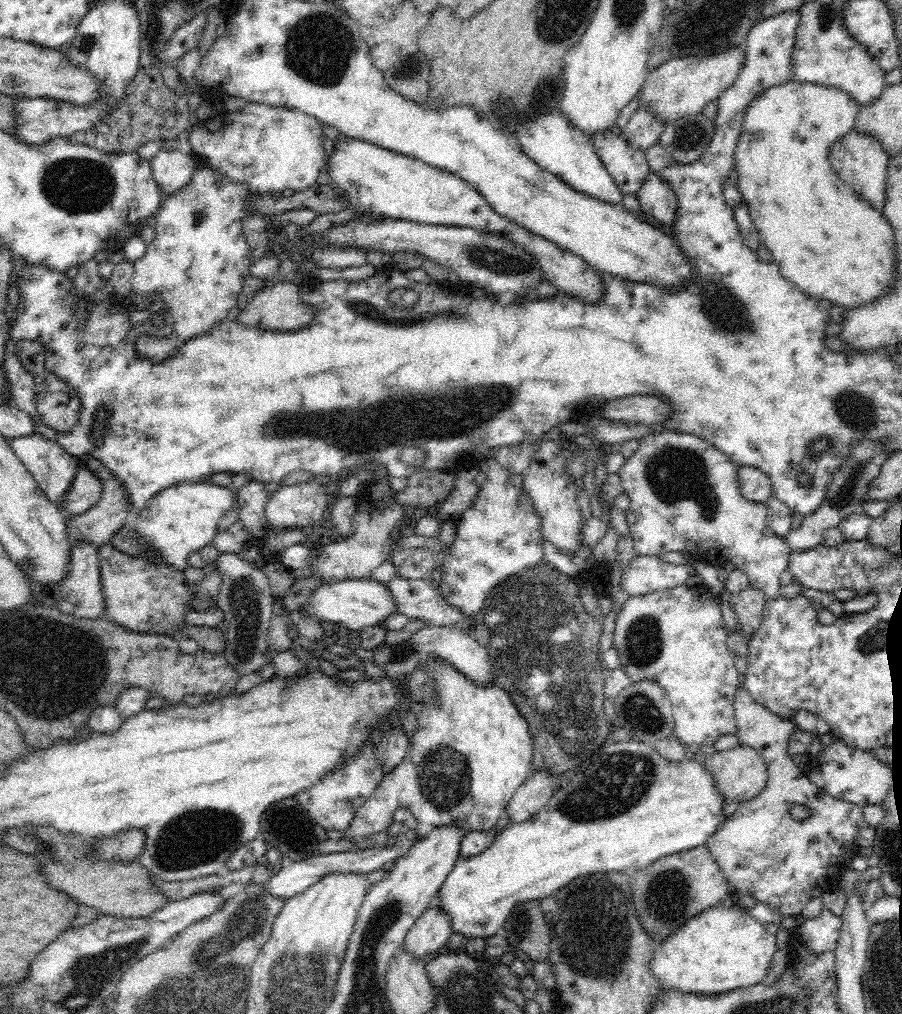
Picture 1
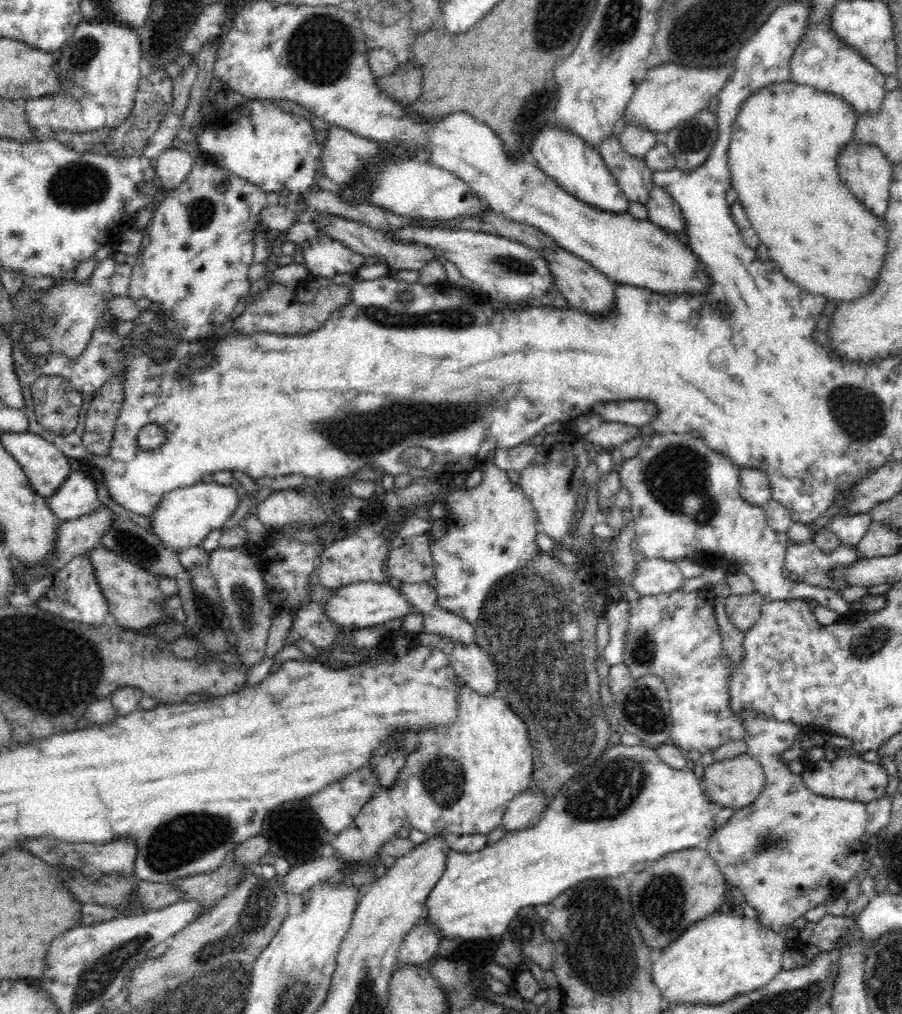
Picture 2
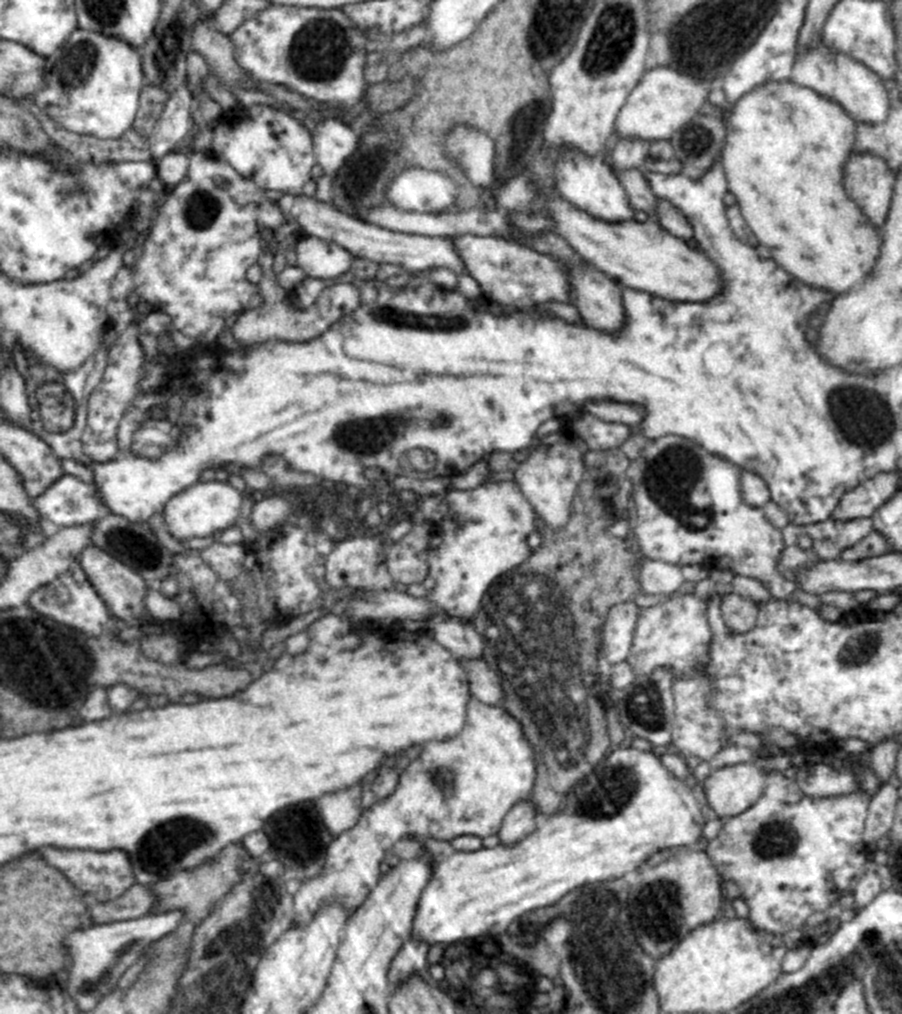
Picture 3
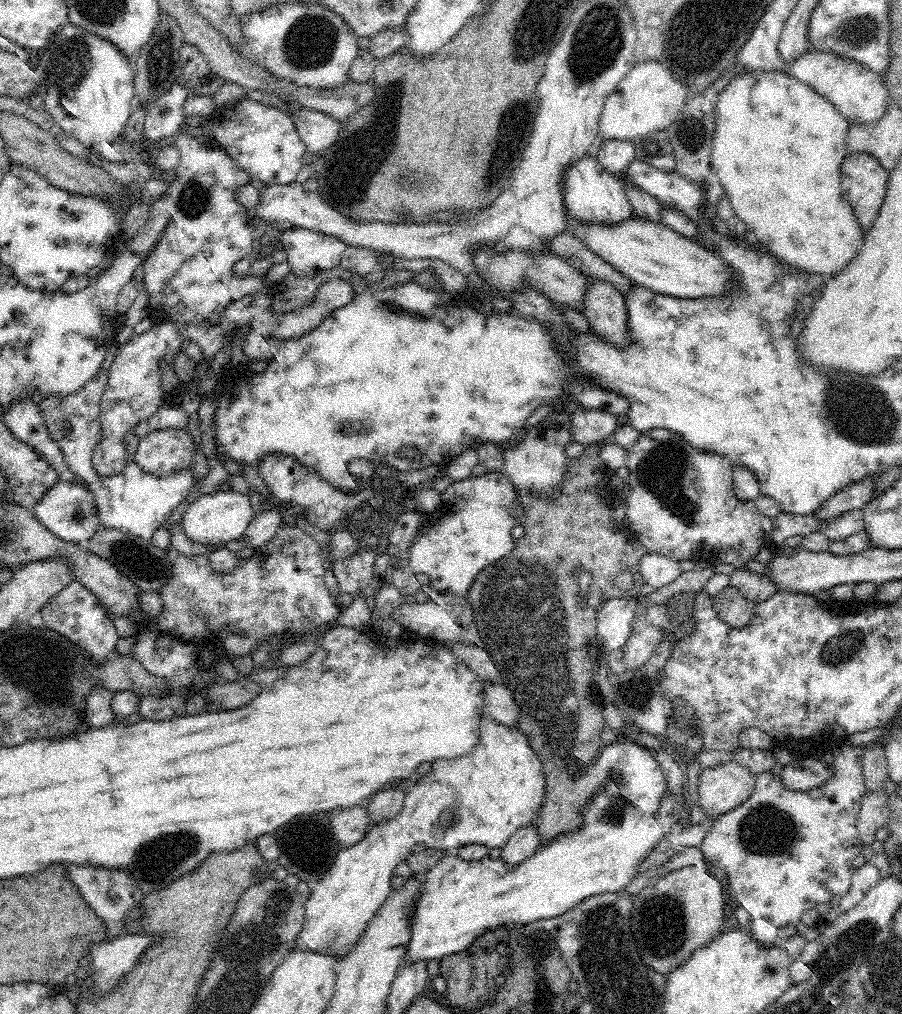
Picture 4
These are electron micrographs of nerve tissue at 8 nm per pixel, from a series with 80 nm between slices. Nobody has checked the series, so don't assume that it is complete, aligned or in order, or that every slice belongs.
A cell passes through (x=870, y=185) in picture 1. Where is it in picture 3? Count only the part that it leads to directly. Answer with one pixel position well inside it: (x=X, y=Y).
(x=867, y=180)

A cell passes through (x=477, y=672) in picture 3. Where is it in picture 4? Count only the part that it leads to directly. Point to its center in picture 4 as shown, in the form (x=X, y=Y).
(x=500, y=705)

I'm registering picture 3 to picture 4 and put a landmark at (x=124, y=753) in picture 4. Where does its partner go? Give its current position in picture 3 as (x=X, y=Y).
(x=116, y=744)

